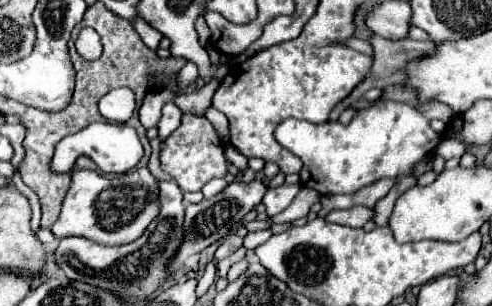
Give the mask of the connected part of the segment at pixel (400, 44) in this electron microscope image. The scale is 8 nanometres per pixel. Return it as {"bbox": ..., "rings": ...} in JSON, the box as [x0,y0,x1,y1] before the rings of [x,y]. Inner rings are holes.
{"bbox":[329,35,437,121],"rings":[[[373,35],[369,41],[375,49],[371,73],[349,97],[345,97],[343,101],[339,101],[335,105],[335,109],[331,111],[331,117],[329,117],[331,121],[337,121],[339,115],[347,107],[355,105],[369,89],[373,89],[373,87],[385,89],[389,83],[403,83],[407,63],[417,61],[429,53],[435,53],[435,47],[437,47],[433,41],[421,43],[421,41],[413,41],[409,37],[401,39],[401,41],[389,41],[379,35]]]}

